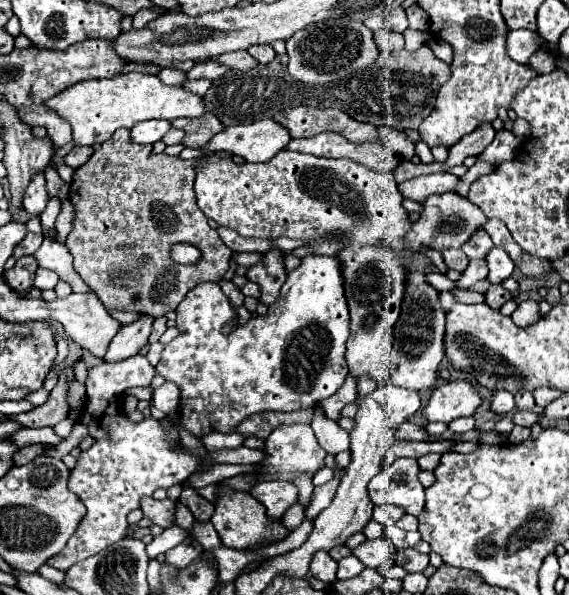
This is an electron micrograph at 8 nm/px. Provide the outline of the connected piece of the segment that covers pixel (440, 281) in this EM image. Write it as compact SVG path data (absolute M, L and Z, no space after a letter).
M427 267L427 281L429 281L437 291L455 291L455 289L459 289L457 283L451 281L451 279L447 279L445 275L441 275L441 273L437 271L437 267Z

